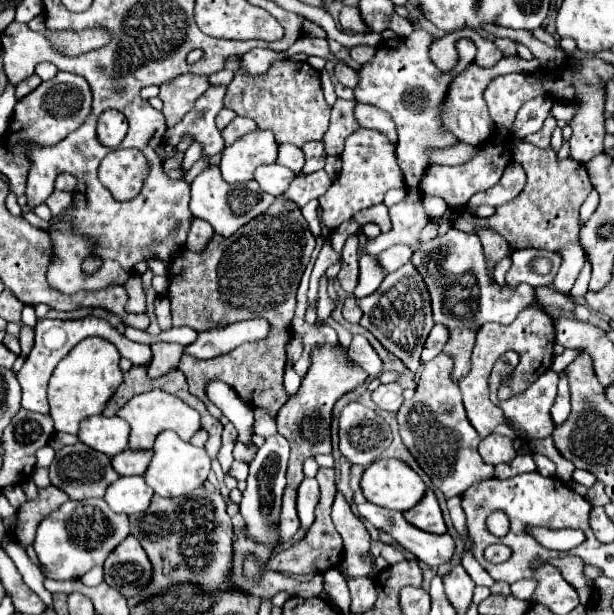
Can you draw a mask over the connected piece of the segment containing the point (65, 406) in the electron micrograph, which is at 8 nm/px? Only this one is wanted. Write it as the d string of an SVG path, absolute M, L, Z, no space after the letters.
M100 338L82 340L76 348L68 352L68 356L60 360L48 386L50 416L54 420L56 432L78 434L80 420L104 412L108 400L122 384L122 370L118 362L120 362L120 354L116 352L116 346Z

